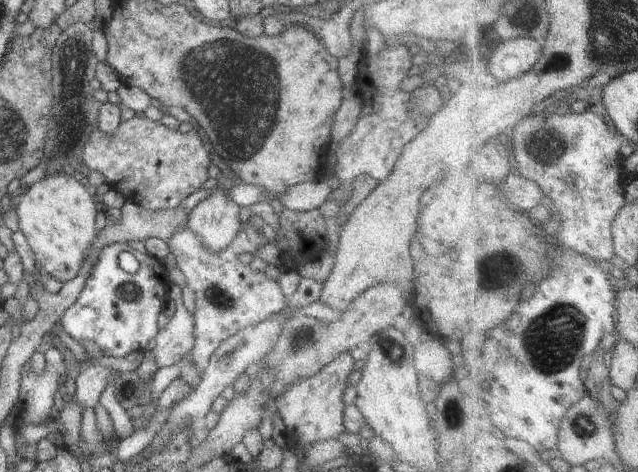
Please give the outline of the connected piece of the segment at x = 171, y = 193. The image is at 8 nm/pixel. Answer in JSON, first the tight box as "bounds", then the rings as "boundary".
{"bounds":[82,116,211,210],"boundary":[[[134,116],[109,136],[95,127],[89,138],[83,148],[82,167],[101,172],[111,189],[147,210],[173,210],[207,182],[211,154],[195,129],[183,133],[146,116]]]}

